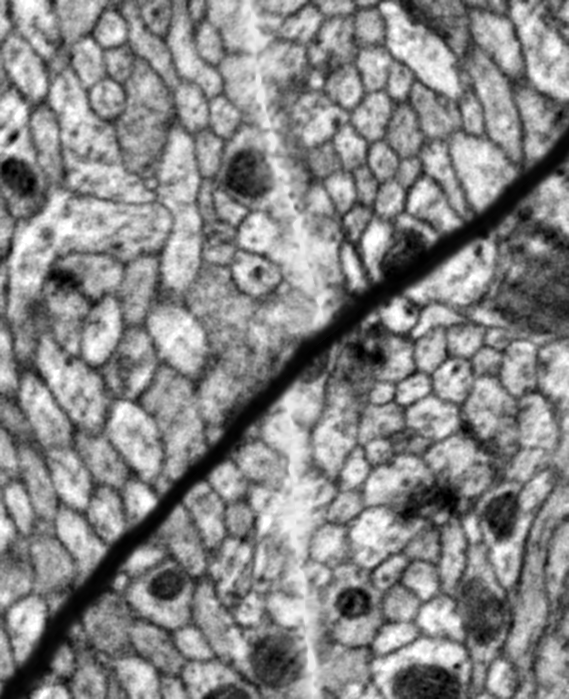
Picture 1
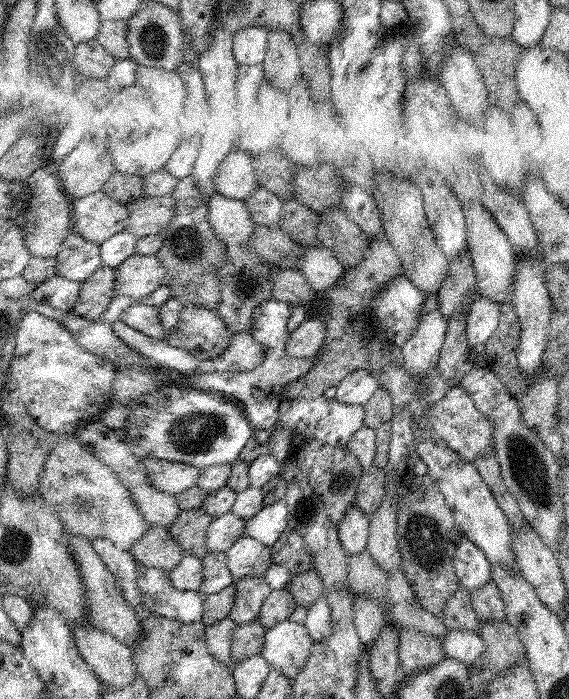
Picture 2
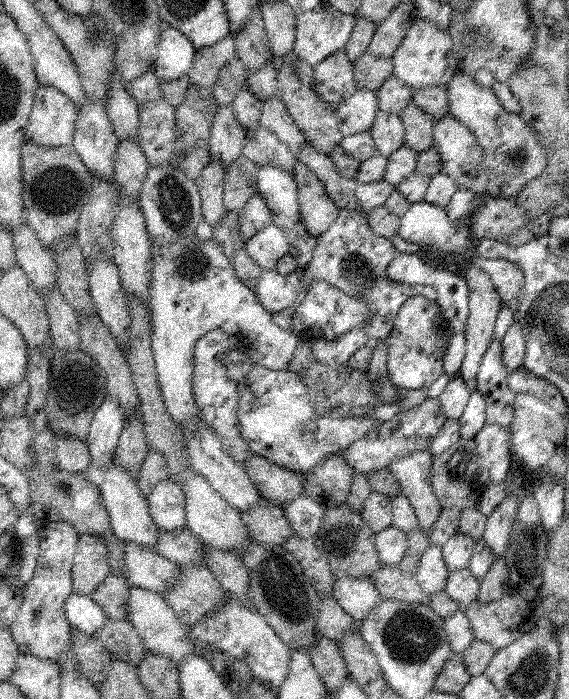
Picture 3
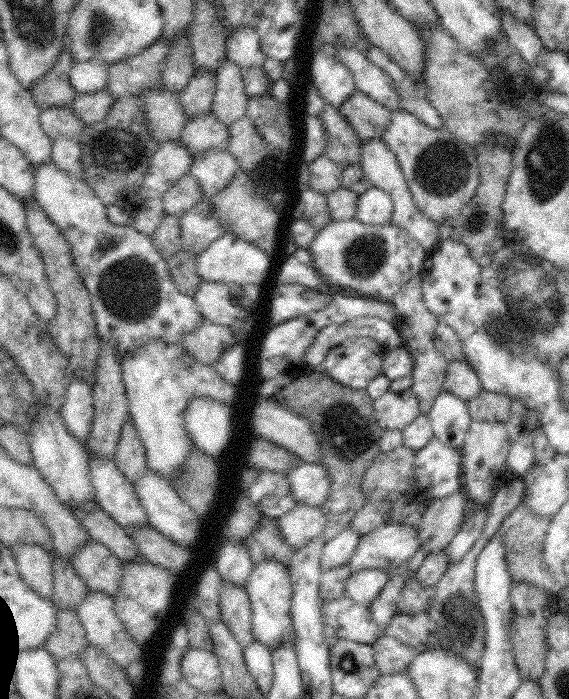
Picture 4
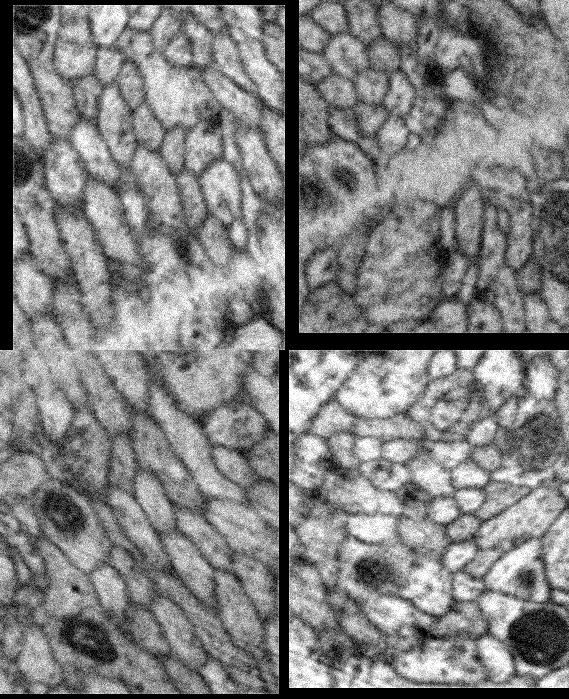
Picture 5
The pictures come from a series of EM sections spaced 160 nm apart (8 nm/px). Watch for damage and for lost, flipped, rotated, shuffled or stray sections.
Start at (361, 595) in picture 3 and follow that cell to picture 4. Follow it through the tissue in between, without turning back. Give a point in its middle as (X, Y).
(234, 566)

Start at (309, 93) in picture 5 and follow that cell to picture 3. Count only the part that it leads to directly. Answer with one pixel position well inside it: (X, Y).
(342, 191)

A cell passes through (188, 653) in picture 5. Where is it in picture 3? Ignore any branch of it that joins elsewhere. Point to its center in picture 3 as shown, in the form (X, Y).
(162, 633)

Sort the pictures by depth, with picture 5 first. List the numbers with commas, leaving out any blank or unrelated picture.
5, 3, 4, 2, 1

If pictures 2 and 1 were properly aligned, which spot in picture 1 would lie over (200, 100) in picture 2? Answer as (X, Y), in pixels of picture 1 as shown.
(317, 547)

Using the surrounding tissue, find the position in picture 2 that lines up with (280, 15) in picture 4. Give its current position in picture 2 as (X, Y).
(288, 666)

